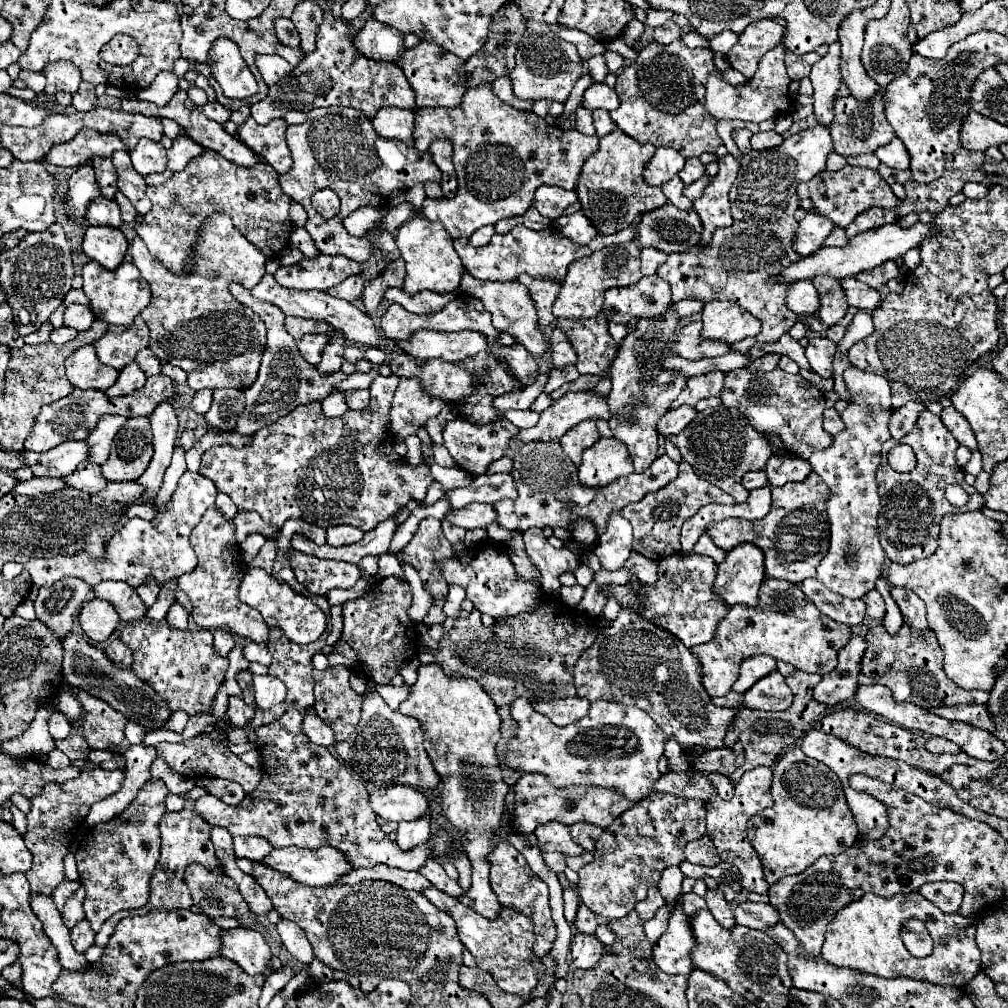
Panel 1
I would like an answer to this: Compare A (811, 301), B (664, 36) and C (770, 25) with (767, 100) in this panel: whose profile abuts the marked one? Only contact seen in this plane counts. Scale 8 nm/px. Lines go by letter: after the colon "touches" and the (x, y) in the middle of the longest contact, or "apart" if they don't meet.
A: apart
B: apart
C: touches (761, 58)

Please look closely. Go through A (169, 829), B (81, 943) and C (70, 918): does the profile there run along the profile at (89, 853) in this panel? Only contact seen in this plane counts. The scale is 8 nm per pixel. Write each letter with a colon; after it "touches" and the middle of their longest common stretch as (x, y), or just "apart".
A: touches (157, 861)
B: touches (90, 925)
C: touches (83, 899)

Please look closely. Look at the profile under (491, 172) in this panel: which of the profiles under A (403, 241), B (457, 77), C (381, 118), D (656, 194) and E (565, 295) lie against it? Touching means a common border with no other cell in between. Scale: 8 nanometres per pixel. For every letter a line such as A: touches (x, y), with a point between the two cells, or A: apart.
A: touches (437, 222)
B: touches (446, 106)
C: touches (413, 128)
D: touches (585, 161)
E: apart

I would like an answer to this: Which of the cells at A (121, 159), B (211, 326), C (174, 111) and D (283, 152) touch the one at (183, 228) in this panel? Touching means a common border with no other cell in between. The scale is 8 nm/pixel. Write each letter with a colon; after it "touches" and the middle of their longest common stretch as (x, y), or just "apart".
A: touches (149, 200)
B: touches (197, 245)
C: touches (231, 161)
D: touches (270, 166)

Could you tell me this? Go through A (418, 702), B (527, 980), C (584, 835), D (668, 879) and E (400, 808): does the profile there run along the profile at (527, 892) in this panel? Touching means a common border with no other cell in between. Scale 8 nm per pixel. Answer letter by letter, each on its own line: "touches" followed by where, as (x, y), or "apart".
A: touches (488, 878)
B: touches (533, 926)
C: apart
D: apart
E: apart

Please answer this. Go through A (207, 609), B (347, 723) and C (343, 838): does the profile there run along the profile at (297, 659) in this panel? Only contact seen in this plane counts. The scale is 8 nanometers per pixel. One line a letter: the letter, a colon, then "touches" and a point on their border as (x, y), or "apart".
A: touches (268, 635)
B: touches (314, 687)
C: touches (281, 716)

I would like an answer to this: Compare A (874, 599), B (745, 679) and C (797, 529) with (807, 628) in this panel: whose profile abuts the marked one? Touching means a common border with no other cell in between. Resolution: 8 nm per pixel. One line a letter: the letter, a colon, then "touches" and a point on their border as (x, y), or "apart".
A: apart
B: touches (747, 658)
C: touches (782, 579)

